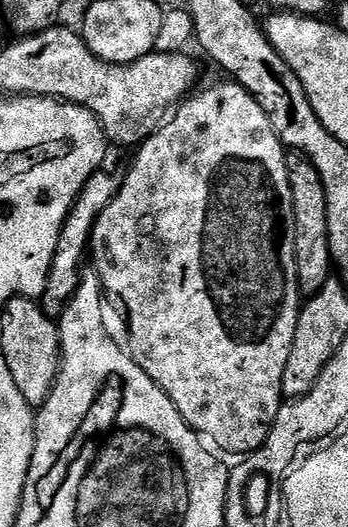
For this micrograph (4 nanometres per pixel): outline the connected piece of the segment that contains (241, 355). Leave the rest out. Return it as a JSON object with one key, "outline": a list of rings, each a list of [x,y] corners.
{"outline":[[[226,82],[215,83],[204,91],[196,90],[188,95],[174,108],[173,114],[159,130],[139,144],[131,168],[123,175],[123,184],[117,197],[113,197],[111,204],[97,217],[91,234],[89,255],[92,260],[95,258],[93,267],[99,272],[106,302],[110,306],[112,303],[127,318],[128,339],[127,343],[125,339],[125,347],[131,360],[171,398],[183,422],[188,423],[192,430],[204,436],[209,435],[221,450],[239,455],[235,457],[246,457],[263,448],[284,402],[281,377],[285,374],[289,349],[293,349],[293,337],[297,333],[301,292],[293,249],[293,193],[289,189],[283,142],[277,133],[273,133],[269,117],[265,117],[255,98],[239,83]]]}

